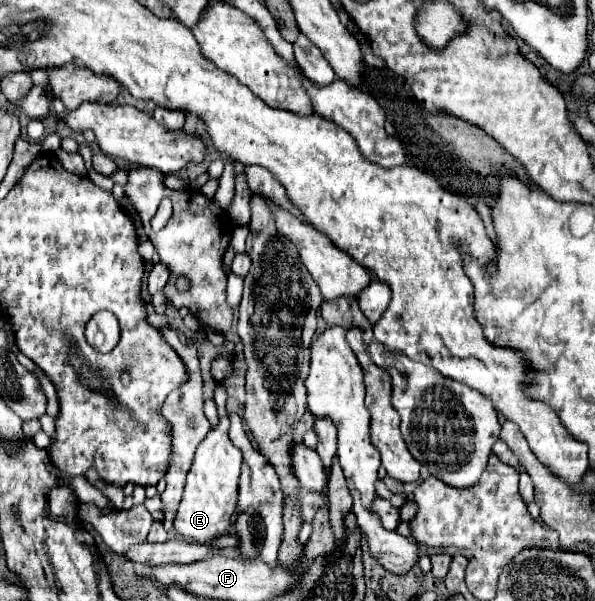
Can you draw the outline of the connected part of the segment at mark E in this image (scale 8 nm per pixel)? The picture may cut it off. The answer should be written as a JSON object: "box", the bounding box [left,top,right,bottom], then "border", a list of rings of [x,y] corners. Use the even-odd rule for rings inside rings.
{"box":[174,385,242,543],"border":[[[222,385],[215,389],[214,400],[220,413],[220,423],[206,435],[206,439],[196,449],[192,469],[186,477],[184,497],[180,501],[176,521],[174,521],[174,531],[178,531],[188,541],[196,541],[196,543],[208,543],[220,535],[230,533],[232,529],[230,515],[236,511],[238,479],[242,467],[242,453],[228,437],[230,421],[226,415],[227,393]]]}

